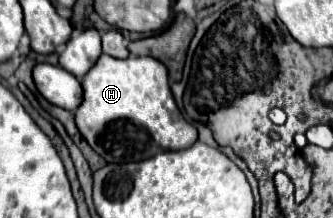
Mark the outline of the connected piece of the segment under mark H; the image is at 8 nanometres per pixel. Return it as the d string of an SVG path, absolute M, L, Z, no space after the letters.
M103 54L97 60L97 64L87 72L87 76L83 80L83 92L85 92L83 102L75 110L77 128L83 134L83 138L87 140L87 144L99 156L103 156L107 162L115 162L115 164L139 162L139 160L147 160L159 152L189 148L197 140L197 128L191 126L189 122L185 122L185 118L181 116L181 112L173 100L173 94L171 94L169 82L167 82L167 68L155 58L131 56L125 60L117 60L117 58Z

